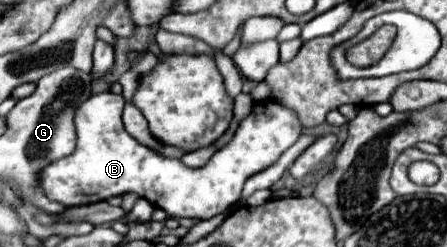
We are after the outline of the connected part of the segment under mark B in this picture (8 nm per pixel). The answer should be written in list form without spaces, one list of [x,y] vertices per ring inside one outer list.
[[[109,91],[91,95],[79,105],[79,109],[75,111],[75,119],[73,119],[75,121],[75,133],[77,133],[75,153],[71,157],[61,159],[61,161],[49,163],[37,175],[39,187],[43,189],[43,193],[51,201],[57,201],[65,207],[79,207],[79,205],[91,205],[91,203],[107,201],[115,195],[137,193],[139,197],[151,201],[155,207],[163,209],[167,213],[167,217],[173,217],[173,219],[181,219],[181,217],[209,219],[213,215],[227,211],[231,205],[235,205],[241,197],[243,183],[251,175],[273,165],[281,157],[281,153],[287,151],[299,139],[299,133],[303,129],[293,111],[277,105],[275,101],[259,101],[255,105],[253,113],[241,121],[231,143],[227,143],[221,151],[217,151],[203,169],[187,169],[179,159],[165,159],[165,157],[153,153],[151,149],[143,147],[141,143],[137,143],[123,129],[123,123],[121,123],[123,109],[125,109],[125,97],[123,95],[111,95]]]

